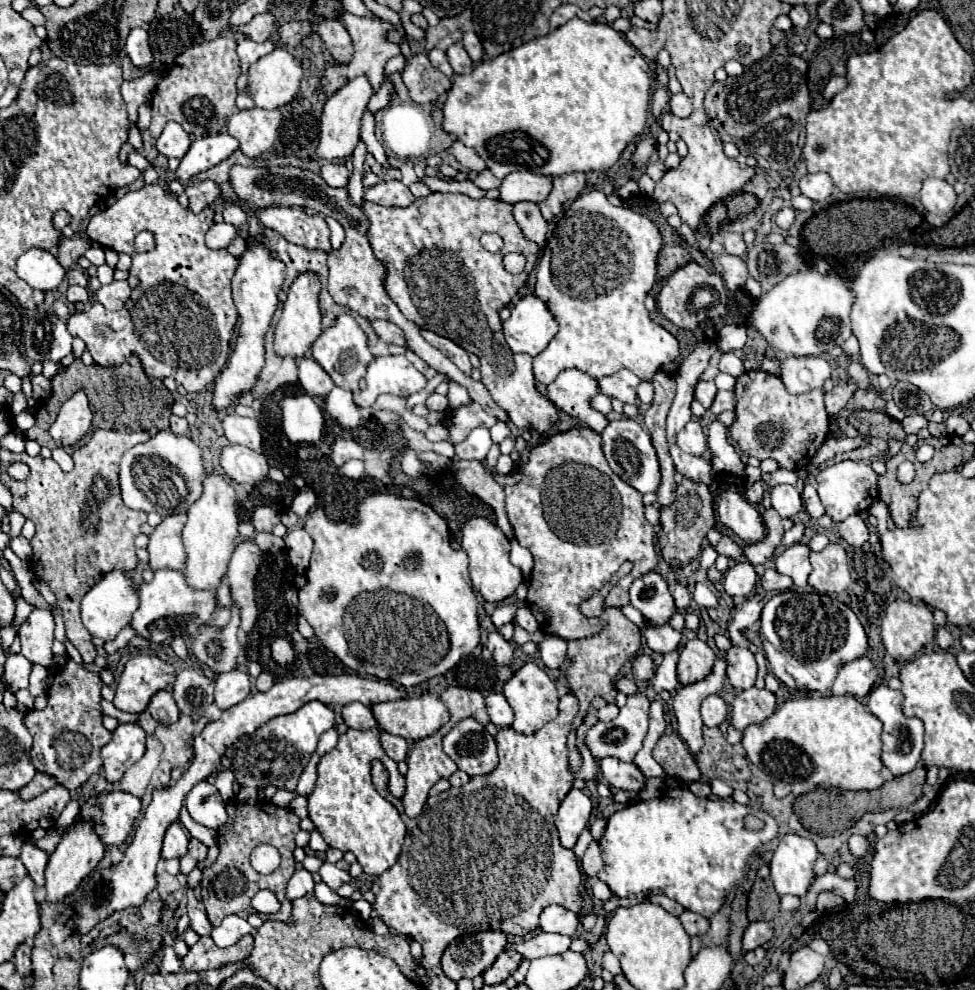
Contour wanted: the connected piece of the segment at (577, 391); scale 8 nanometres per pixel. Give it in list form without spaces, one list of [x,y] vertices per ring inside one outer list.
[[[571,368],[557,376],[553,384],[547,386],[547,398],[563,412],[587,422],[595,432],[603,432],[609,420],[589,406],[589,400],[599,394],[597,378]]]

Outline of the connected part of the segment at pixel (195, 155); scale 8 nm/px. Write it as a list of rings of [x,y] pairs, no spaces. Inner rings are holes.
[[[219,132],[215,136],[205,136],[193,140],[189,152],[183,156],[179,168],[177,168],[177,178],[185,184],[191,176],[205,172],[225,158],[229,158],[235,150],[239,148],[239,142],[229,136],[227,132]]]

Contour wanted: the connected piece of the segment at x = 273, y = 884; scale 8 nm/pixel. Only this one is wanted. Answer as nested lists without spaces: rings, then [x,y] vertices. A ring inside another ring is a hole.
[[[261,800],[253,806],[231,802],[231,804],[227,804],[227,814],[233,816],[233,818],[231,818],[229,824],[225,824],[219,830],[219,838],[217,838],[219,858],[215,860],[213,866],[203,870],[201,892],[199,892],[199,896],[205,904],[205,912],[207,912],[209,922],[213,926],[219,926],[223,922],[223,918],[229,916],[229,914],[237,914],[241,918],[247,918],[249,914],[255,914],[255,908],[251,906],[251,898],[263,888],[275,892],[275,896],[281,902],[281,910],[275,914],[275,918],[281,920],[281,922],[289,922],[291,902],[285,896],[285,888],[287,888],[289,878],[295,872],[295,858],[293,858],[295,842],[293,842],[293,838],[301,830],[299,828],[299,818],[291,810],[279,808],[273,802],[265,802],[265,800]],[[259,844],[271,844],[281,854],[281,866],[267,876],[255,872],[251,868],[251,862],[249,862],[249,854]]]

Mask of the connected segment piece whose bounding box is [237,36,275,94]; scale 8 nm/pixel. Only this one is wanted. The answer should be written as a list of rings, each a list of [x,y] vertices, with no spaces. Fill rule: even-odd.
[[[239,38],[237,40],[237,56],[241,60],[241,74],[237,78],[237,90],[243,94],[245,92],[245,86],[247,86],[247,70],[251,64],[255,64],[261,56],[269,54],[271,50],[275,48],[275,42],[273,40],[265,40],[261,44],[253,42],[251,38]]]

